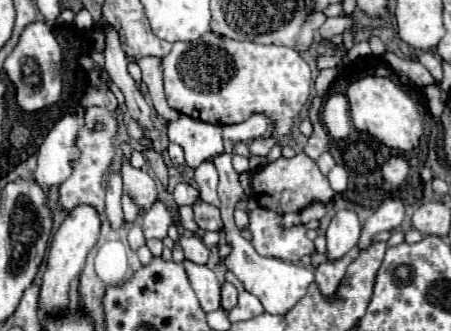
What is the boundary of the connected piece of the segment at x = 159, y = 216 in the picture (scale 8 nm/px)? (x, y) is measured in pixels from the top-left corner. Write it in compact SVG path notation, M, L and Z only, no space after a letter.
M155 201L151 209L141 217L141 227L145 233L145 239L159 239L163 241L167 237L169 227L177 225L173 221L173 215L169 213L169 207L163 201Z

